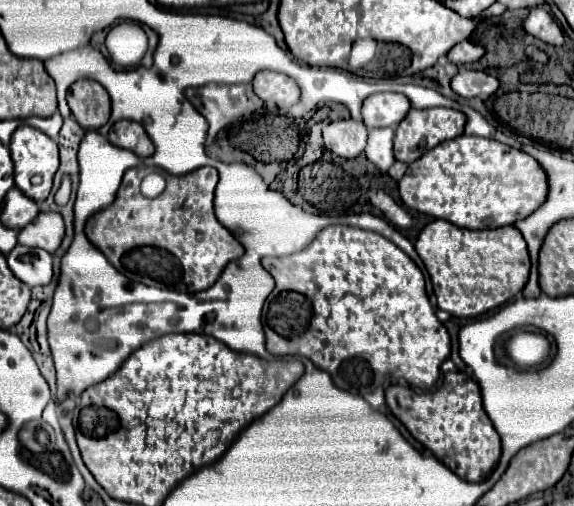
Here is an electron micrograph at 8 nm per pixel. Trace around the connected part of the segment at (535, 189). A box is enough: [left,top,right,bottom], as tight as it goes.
[399,135,549,229]

